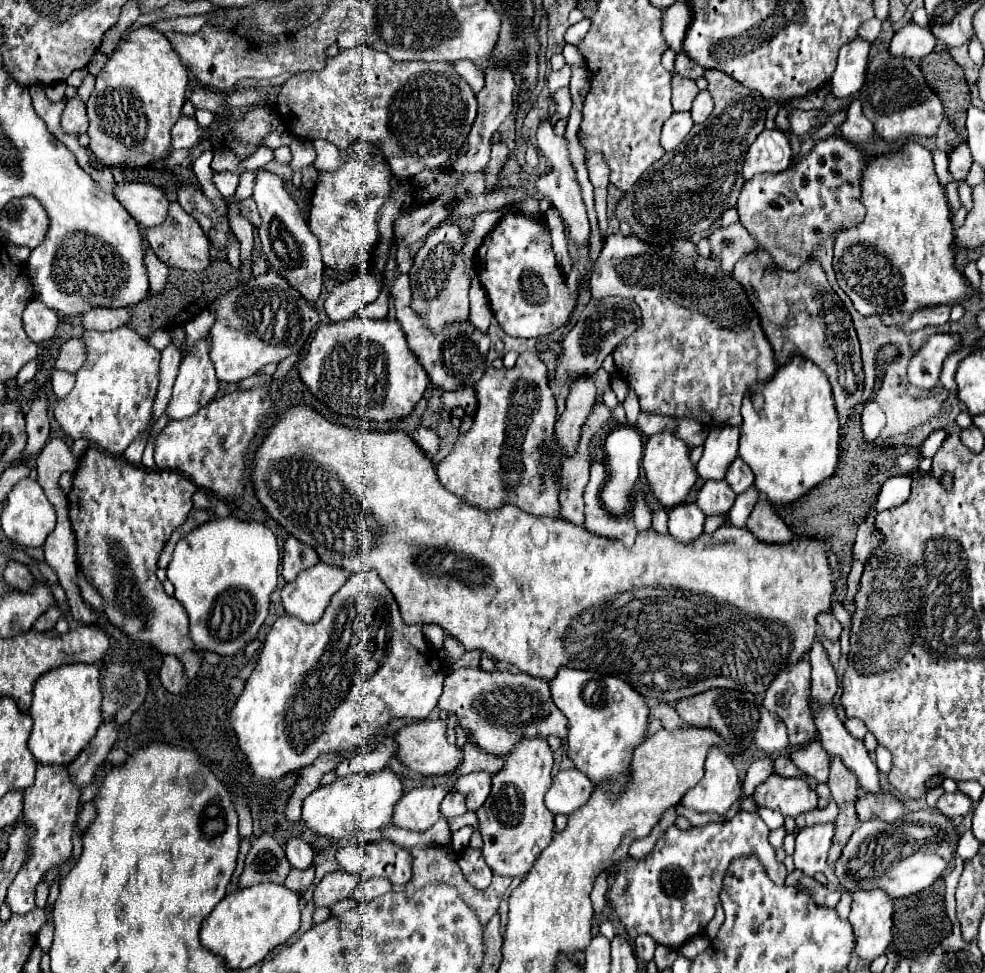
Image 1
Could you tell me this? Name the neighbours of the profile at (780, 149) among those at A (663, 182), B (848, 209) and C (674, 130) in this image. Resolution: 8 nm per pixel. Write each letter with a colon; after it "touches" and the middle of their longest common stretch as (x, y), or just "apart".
A: touches (746, 150)
B: touches (767, 172)
C: apart

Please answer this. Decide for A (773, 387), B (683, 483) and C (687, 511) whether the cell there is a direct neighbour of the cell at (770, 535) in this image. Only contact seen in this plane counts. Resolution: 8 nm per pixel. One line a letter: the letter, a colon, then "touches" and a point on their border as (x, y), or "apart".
A: touches (767, 500)
B: apart
C: apart

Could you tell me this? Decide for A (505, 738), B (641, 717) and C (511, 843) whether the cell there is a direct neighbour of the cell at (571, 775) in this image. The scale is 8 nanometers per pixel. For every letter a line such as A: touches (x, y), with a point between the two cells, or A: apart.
A: apart
B: touches (585, 774)
C: touches (545, 801)

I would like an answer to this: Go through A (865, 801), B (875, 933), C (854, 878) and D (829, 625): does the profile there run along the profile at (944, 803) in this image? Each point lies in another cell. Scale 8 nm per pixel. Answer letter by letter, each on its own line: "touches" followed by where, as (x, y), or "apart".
A: apart
B: apart
C: touches (946, 816)
D: apart

